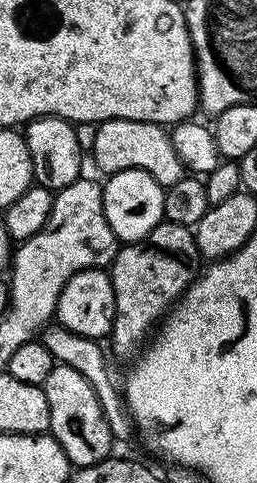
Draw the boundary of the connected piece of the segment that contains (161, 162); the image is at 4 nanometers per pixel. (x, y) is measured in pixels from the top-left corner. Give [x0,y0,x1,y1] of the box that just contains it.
[92,119,184,187]

